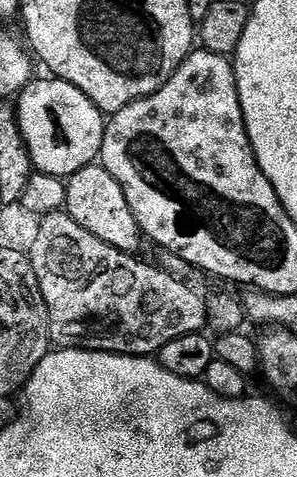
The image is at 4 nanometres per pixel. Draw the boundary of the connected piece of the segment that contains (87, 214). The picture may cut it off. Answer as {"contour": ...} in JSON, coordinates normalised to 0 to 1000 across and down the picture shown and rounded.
{"contour":[[[337,342],[273,352],[226,373],[222,386],[222,436],[232,455],[290,484],[330,501],[343,501],[367,516],[424,530],[468,528],[468,518],[485,507],[485,497],[455,453],[431,432],[428,413],[414,394],[357,352]]]}

